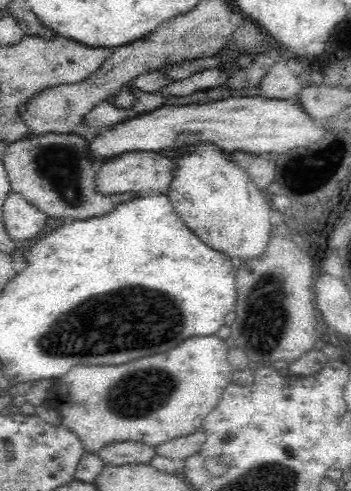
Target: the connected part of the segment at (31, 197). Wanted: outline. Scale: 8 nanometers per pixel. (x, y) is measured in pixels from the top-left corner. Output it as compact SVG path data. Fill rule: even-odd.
M78 132L31 133L9 142L3 156L11 192L21 194L32 206L47 216L72 216L82 220L110 212L116 204L134 198L136 193L103 196L96 191L94 170L97 163L90 156L89 142Z

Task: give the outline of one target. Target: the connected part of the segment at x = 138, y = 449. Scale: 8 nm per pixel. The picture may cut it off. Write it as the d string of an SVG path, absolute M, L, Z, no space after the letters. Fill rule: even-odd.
M134 441L113 442L99 448L96 453L105 464L116 466L148 464L155 456L153 446Z

